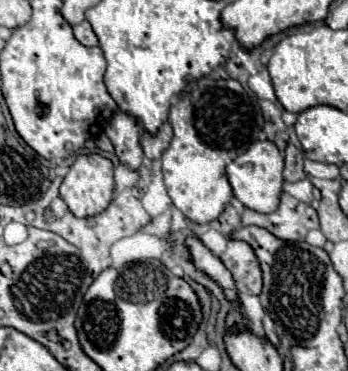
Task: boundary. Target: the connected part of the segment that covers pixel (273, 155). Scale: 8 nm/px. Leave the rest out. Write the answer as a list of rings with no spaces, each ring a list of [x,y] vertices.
[[[264,140],[264,142],[254,142],[248,148],[248,152],[244,152],[232,164],[228,164],[226,176],[232,184],[234,196],[246,208],[256,212],[274,212],[278,210],[278,198],[282,194],[282,184],[284,184],[282,170],[284,170],[284,156],[270,140]]]

